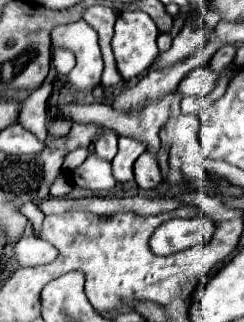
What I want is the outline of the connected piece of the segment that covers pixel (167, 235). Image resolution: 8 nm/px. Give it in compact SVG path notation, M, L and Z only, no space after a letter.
M207 216L189 218L189 220L173 218L155 230L149 244L155 254L167 256L191 248L195 244L209 242L213 232L215 232L215 222Z

